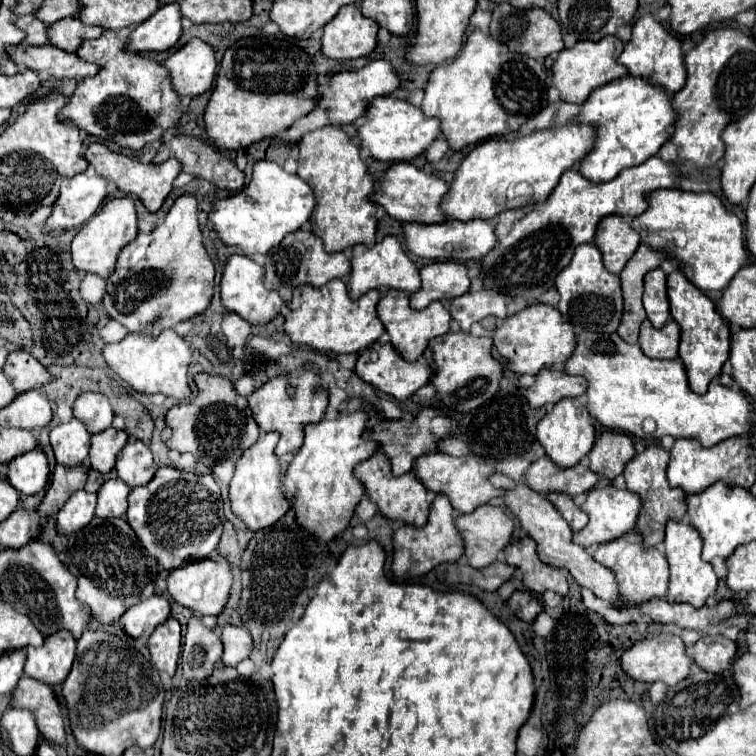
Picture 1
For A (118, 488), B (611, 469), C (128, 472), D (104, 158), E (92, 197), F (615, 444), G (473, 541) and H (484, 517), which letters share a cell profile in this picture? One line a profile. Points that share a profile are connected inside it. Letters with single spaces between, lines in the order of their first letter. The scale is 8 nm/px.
A
B F
C
D
E
G H

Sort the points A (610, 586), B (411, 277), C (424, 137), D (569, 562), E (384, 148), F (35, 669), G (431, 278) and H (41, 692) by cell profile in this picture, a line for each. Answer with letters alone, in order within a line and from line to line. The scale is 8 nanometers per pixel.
A D
B
C E
F
G
H

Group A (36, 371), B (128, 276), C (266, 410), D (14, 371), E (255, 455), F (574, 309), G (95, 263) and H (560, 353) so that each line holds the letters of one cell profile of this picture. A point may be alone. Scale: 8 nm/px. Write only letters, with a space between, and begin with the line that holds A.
A D
B
C
E
F
G
H

